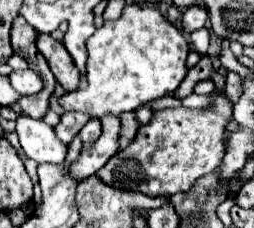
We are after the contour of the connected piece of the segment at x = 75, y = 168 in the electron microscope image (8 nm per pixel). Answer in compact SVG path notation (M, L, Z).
M107 114L101 118L101 136L95 142L87 142L83 146L79 162L71 164L71 176L79 182L83 178L93 176L99 168L105 166L105 162L119 150L119 134L121 134L121 120L113 114Z

